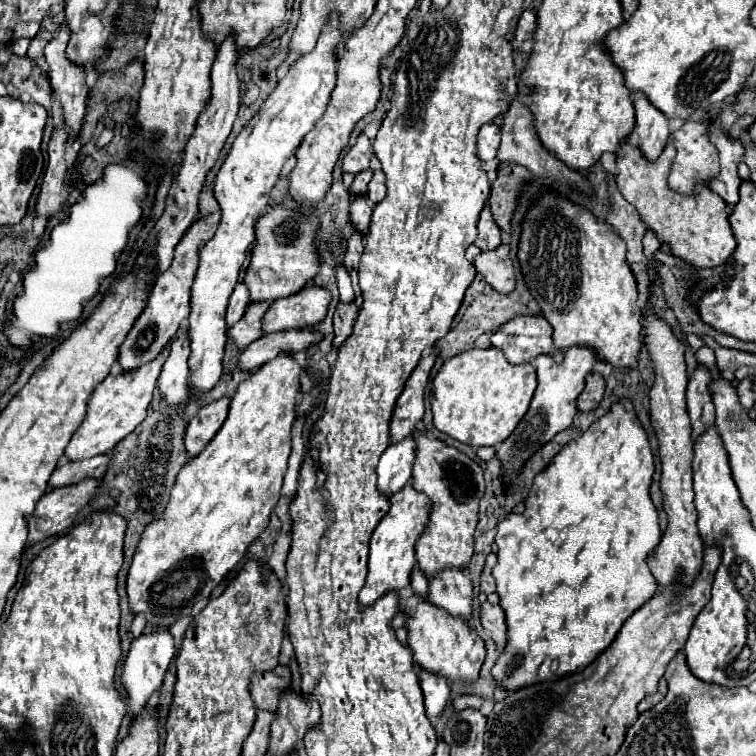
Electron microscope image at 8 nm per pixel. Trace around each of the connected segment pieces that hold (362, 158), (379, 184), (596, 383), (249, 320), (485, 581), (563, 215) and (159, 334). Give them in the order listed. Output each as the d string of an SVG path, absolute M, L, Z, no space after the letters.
M360 134L356 144L346 152L346 156L342 160L342 170L350 172L350 174L360 174L370 168L372 156L374 156L374 150L372 150L370 140L364 134Z
M376 160L372 164L372 170L374 170L374 176L372 176L370 184L368 184L368 200L372 204L376 204L376 202L384 200L384 196L386 196L386 178L384 178L384 172L380 170Z
M590 372L586 376L586 388L578 396L578 410L582 410L582 412L594 410L600 404L602 396L604 396L604 386L606 386L606 382L604 382L602 374Z
M252 302L250 308L244 312L244 318L228 330L228 338L234 340L240 348L246 348L250 342L264 336L262 318L264 318L266 310L270 308L270 304L272 302Z
M488 554L486 564L484 564L484 570L482 570L482 576L480 576L480 590L484 594L490 594L490 592L496 590L496 584L494 584L494 578L492 578L494 564L496 564L496 554Z
M546 192L528 210L522 222L518 260L530 294L536 298L544 318L554 328L552 340L558 350L588 346L596 352L598 360L608 362L614 368L632 370L638 366L638 354L642 348L642 308L638 306L634 274L626 262L626 244L612 232L608 224L598 224L598 220L586 208L572 204L554 192Z
M206 214L206 216L198 218L194 222L194 226L188 228L184 238L178 242L170 268L164 270L156 278L156 282L150 290L150 298L148 298L148 306L146 306L144 314L136 320L132 332L120 346L118 364L120 364L122 372L138 370L142 364L152 362L152 358L156 358L160 354L160 350L164 350L170 344L170 340L176 336L180 324L188 318L188 314L190 314L190 286L192 286L196 268L198 268L198 252L200 252L200 246L212 238L216 228L218 228L218 214Z

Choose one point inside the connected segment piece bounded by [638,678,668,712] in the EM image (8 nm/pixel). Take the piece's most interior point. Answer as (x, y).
(653, 699)

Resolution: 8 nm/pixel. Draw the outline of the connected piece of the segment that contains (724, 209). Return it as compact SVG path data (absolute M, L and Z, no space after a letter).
M624 140L616 158L620 170L620 174L616 176L618 190L638 210L640 220L646 224L646 228L650 228L662 242L666 242L676 258L682 258L684 262L692 264L698 270L718 268L732 256L736 248L736 240L728 222L730 208L708 186L700 186L698 188L700 194L696 196L672 192L668 188L666 178L674 154L676 154L674 142L668 140L660 158L656 162L648 162L642 156L642 152L630 144L630 140Z

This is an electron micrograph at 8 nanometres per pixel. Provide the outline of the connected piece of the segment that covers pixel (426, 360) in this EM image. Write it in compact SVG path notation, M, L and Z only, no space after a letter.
M436 352L424 356L418 362L416 370L410 374L410 378L408 378L398 402L396 402L396 410L392 412L392 426L390 426L392 438L390 438L390 442L400 442L400 438L406 438L408 434L412 434L416 424L422 420L422 416L424 416L424 390L426 390L434 360L436 360Z

